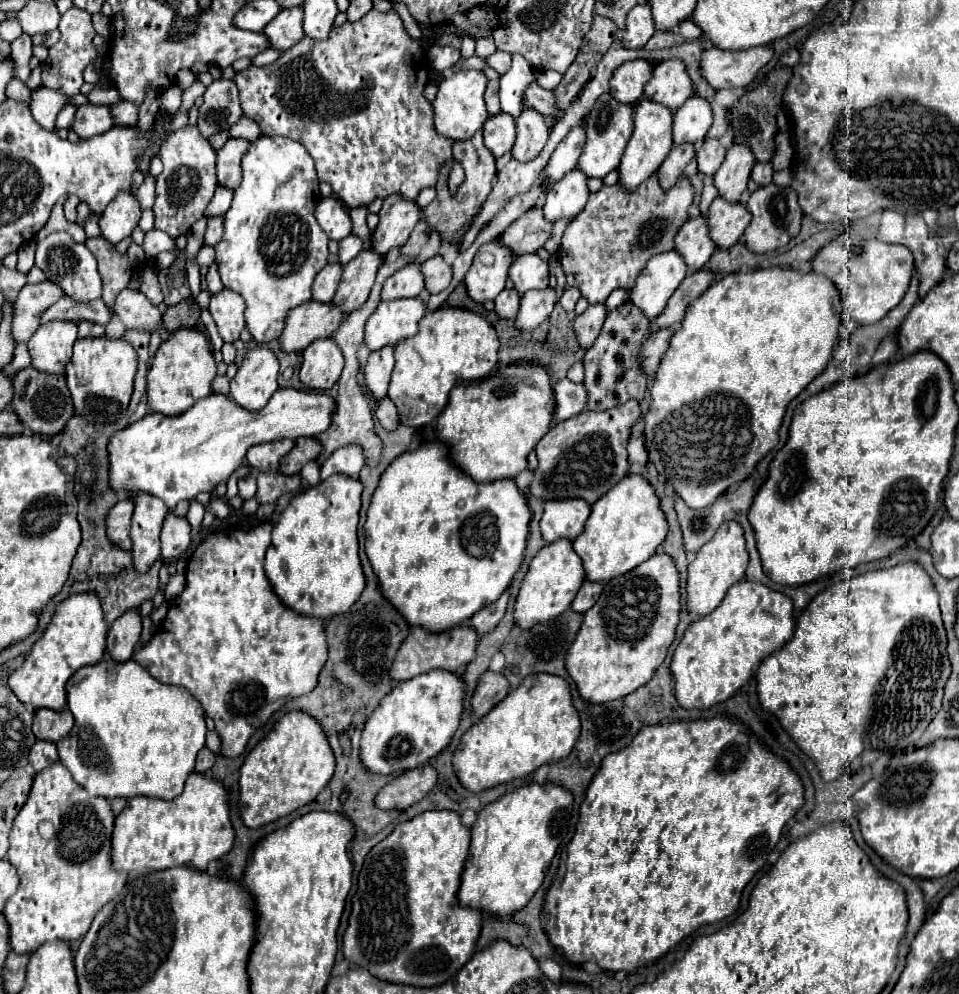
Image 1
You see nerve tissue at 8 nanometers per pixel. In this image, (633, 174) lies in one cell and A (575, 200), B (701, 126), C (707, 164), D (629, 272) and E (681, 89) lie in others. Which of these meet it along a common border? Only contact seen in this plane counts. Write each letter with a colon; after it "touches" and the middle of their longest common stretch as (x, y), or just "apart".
A: apart
B: touches (671, 129)
C: apart
D: touches (634, 189)
E: touches (658, 104)

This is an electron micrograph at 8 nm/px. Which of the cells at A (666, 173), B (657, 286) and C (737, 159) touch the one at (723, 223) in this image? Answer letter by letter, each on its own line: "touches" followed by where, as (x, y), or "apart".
A: apart
B: apart
C: touches (729, 201)

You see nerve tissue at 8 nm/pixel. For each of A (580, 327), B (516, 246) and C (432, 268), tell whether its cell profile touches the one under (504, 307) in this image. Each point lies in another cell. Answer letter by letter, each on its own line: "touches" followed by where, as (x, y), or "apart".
A: apart
B: apart
C: apart

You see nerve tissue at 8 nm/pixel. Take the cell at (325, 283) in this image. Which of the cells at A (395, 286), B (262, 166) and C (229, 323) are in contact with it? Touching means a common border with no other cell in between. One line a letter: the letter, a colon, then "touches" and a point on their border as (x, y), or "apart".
A: apart
B: touches (315, 278)
C: apart

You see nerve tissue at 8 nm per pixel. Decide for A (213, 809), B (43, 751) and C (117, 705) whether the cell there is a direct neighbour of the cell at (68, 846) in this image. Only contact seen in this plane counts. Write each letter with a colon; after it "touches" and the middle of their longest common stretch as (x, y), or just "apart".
A: touches (110, 851)
B: touches (46, 767)
C: touches (80, 785)

